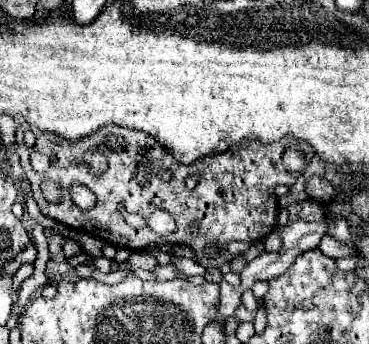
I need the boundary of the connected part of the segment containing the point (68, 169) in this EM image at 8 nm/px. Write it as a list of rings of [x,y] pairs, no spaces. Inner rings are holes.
[[[22,124],[16,130],[16,138],[18,138],[16,152],[18,152],[20,164],[24,168],[24,174],[28,176],[28,180],[32,184],[34,200],[38,202],[40,210],[46,216],[50,216],[52,220],[56,220],[60,224],[66,224],[68,228],[74,228],[78,232],[84,232],[84,234],[94,236],[98,240],[104,240],[108,244],[116,244],[122,248],[128,246],[130,250],[144,250],[150,244],[190,246],[196,260],[206,270],[220,268],[222,264],[228,264],[236,258],[234,254],[230,254],[226,250],[226,244],[230,244],[230,242],[258,242],[258,240],[266,238],[276,228],[278,198],[274,194],[274,186],[276,184],[292,186],[298,178],[298,174],[288,172],[282,162],[286,148],[298,148],[298,152],[302,156],[306,156],[306,160],[314,158],[312,146],[308,146],[306,142],[296,142],[292,136],[288,136],[288,138],[284,138],[284,142],[278,142],[272,146],[256,146],[256,142],[252,142],[252,146],[238,146],[236,150],[226,150],[222,154],[206,156],[206,158],[196,160],[194,164],[184,166],[184,164],[176,162],[172,158],[172,154],[168,154],[168,150],[164,150],[154,138],[148,138],[148,134],[140,134],[140,130],[106,126],[106,128],[100,128],[96,134],[82,138],[80,142],[64,142],[64,138],[56,138],[52,134],[40,134],[40,130],[34,130],[34,136],[36,136],[34,150],[38,150],[50,158],[50,168],[42,174],[36,174],[30,166],[30,148],[24,144],[26,130],[30,130],[28,124]],[[86,152],[100,152],[108,158],[108,170],[100,178],[94,176],[90,172],[90,168],[86,166],[86,162],[84,162]],[[160,170],[170,170],[174,174],[174,180],[170,184],[164,184],[158,178]],[[190,174],[194,174],[198,178],[198,184],[194,190],[186,188],[186,178]],[[44,180],[54,180],[62,186],[64,194],[62,194],[60,204],[48,204],[46,198],[42,196],[40,184]],[[74,184],[86,186],[96,194],[96,198],[98,198],[96,208],[84,212],[72,202],[70,188]],[[120,204],[126,206],[124,214],[118,210]],[[154,210],[166,210],[174,216],[176,234],[158,236],[148,226],[134,228],[128,224],[128,214],[136,214],[136,216],[142,216],[144,220],[148,220]],[[194,220],[198,220],[198,224],[200,224],[200,230],[196,234],[192,234],[188,230],[190,222],[194,222]],[[210,242],[220,244],[222,260],[206,260],[206,256],[202,256],[204,246]]]

